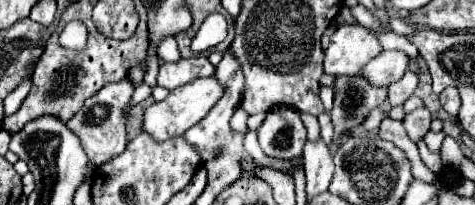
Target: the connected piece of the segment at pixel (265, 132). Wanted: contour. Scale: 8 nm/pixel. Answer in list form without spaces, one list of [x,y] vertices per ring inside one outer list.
[[[274,108],[258,130],[262,152],[270,158],[292,160],[302,154],[306,144],[306,128],[300,112],[294,108]]]

